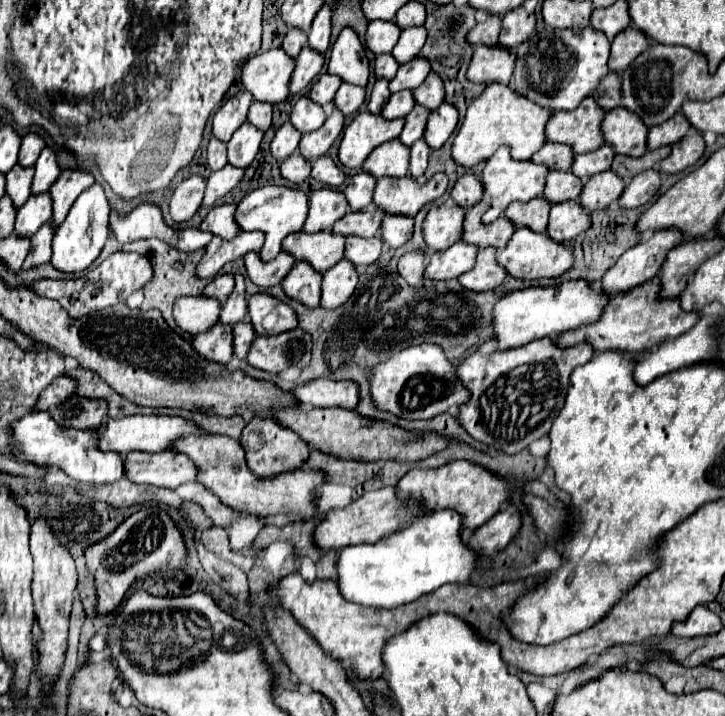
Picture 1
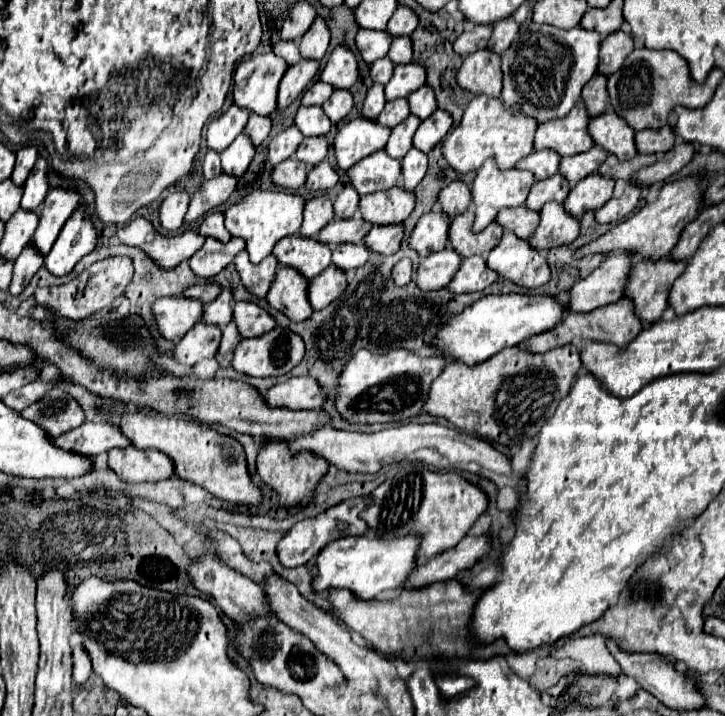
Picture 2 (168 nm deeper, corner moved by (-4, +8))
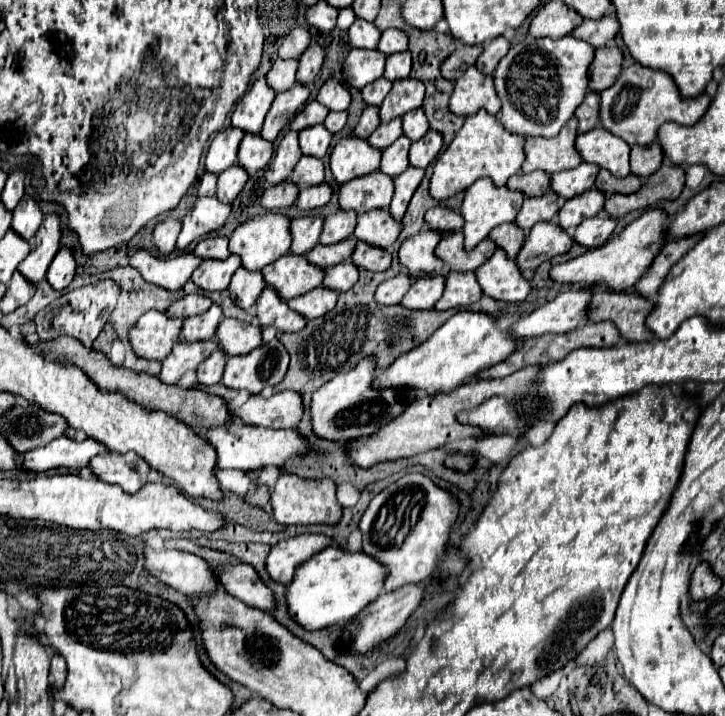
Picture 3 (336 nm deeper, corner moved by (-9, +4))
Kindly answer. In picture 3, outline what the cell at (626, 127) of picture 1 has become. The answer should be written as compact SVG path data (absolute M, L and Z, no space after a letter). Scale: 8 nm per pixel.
M603 128L579 134L575 138L575 148L583 162L597 164L617 178L629 174L629 144L623 144L623 140L611 136L611 132L603 132Z

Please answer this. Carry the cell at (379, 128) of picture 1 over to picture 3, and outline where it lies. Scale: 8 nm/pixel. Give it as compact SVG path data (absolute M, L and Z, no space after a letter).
M355 136L341 138L329 158L329 168L337 184L345 184L353 178L367 176L379 168L381 152L371 148L367 140L355 140Z

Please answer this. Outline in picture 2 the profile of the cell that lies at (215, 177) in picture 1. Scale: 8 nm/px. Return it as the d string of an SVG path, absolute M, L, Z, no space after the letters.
M224 172L220 176L204 180L202 186L190 198L190 206L188 206L188 212L186 212L186 222L194 222L196 218L214 210L218 204L226 202L230 198L232 190L236 188L236 184L238 184L238 178L230 176L230 174L224 174Z

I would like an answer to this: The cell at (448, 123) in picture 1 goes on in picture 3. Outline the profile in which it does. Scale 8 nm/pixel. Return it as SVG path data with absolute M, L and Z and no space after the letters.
M429 130L421 140L411 144L409 164L415 168L427 168L437 158L441 146L443 146L443 138L439 136L439 132Z

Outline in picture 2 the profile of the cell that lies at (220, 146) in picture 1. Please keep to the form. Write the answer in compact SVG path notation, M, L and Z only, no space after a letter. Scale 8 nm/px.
M208 150L202 168L204 168L204 178L212 178L212 176L220 174L220 172L222 172L222 166L220 166L220 152Z

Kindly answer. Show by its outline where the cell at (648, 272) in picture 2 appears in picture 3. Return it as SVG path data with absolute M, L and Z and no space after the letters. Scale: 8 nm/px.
M597 288L589 304L589 320L611 320L625 342L651 342L655 336L647 332L645 326L645 318L651 314L651 310L653 302L635 296L633 290L603 292L603 288Z

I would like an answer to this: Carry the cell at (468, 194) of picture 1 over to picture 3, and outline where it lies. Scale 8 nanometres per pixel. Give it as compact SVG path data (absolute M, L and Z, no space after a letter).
M435 206L425 214L425 222L429 224L431 230L439 232L439 234L453 234L459 232L463 226L463 218L459 216L459 212L449 210L445 206Z

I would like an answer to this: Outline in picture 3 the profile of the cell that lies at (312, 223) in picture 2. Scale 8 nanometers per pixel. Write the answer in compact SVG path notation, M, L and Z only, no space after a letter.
M305 216L305 218L295 218L291 220L289 232L291 232L291 254L303 256L315 244L319 242L319 232L323 228L323 218L321 216Z

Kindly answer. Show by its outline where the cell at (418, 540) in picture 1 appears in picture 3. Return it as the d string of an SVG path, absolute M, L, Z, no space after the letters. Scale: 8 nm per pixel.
M327 546L297 566L285 594L289 618L307 632L353 620L371 600L375 600L375 596L379 596L385 576L385 568L371 556L363 552L349 554L341 548Z

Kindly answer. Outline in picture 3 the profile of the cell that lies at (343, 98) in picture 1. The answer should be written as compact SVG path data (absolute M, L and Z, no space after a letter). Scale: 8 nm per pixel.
M329 112L327 118L325 118L325 122L323 122L323 126L331 134L335 134L335 132L339 132L345 126L345 120L347 120L347 112Z

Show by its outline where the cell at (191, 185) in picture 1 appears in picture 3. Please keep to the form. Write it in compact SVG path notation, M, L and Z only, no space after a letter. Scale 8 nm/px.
M167 218L153 230L153 244L161 254L171 254L175 250L175 240L179 236L179 220Z

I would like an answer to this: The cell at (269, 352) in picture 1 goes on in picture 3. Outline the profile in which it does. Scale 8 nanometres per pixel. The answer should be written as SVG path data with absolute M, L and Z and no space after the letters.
M279 340L261 344L247 356L233 356L227 366L221 384L233 390L247 390L249 394L259 394L267 386L277 386L289 366L289 354L283 350Z

